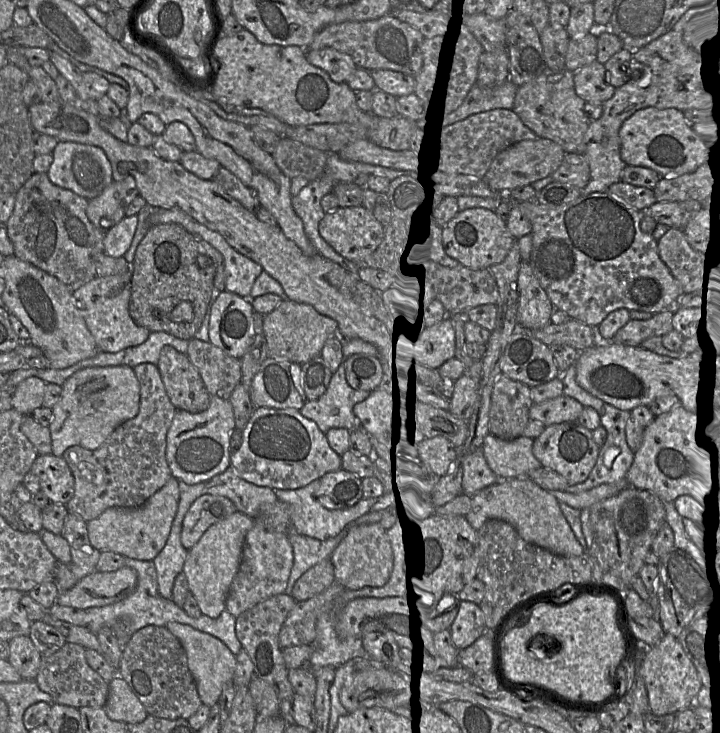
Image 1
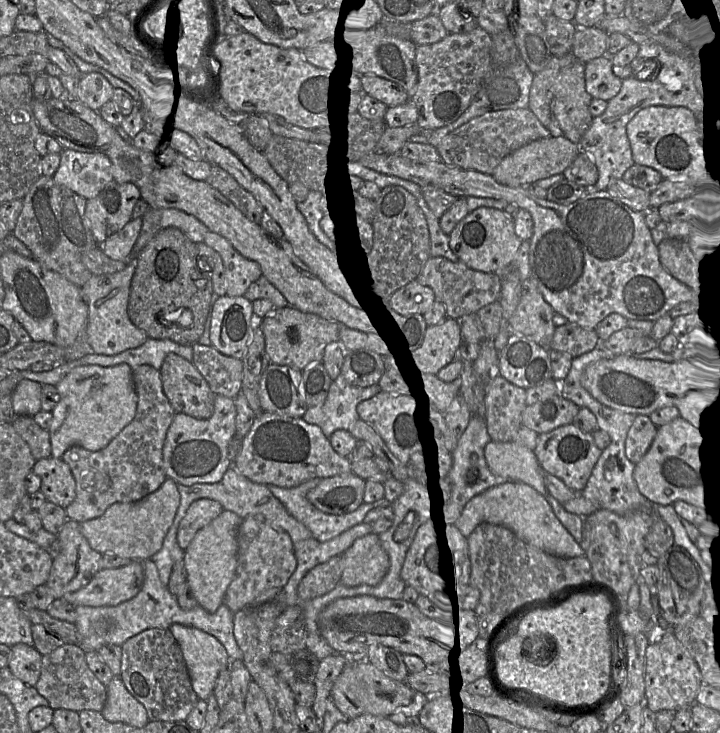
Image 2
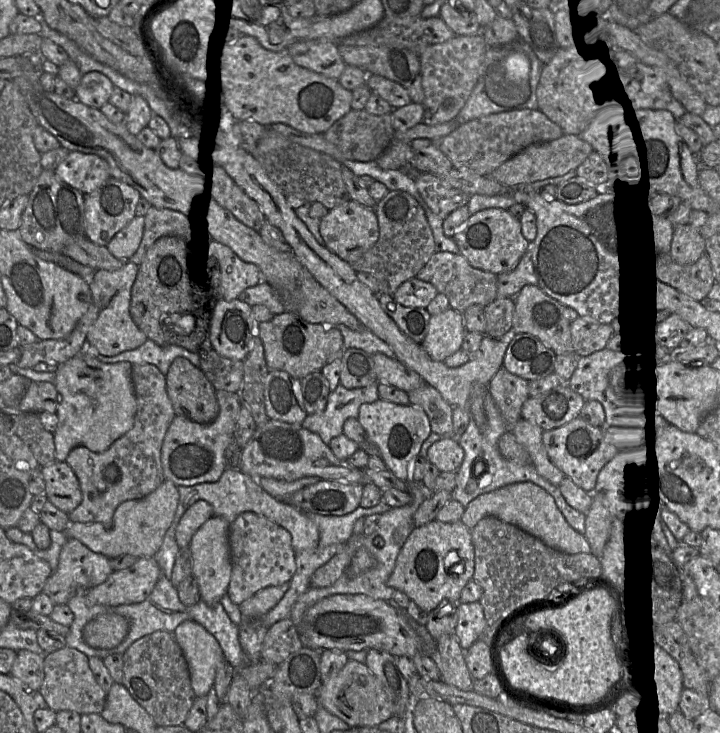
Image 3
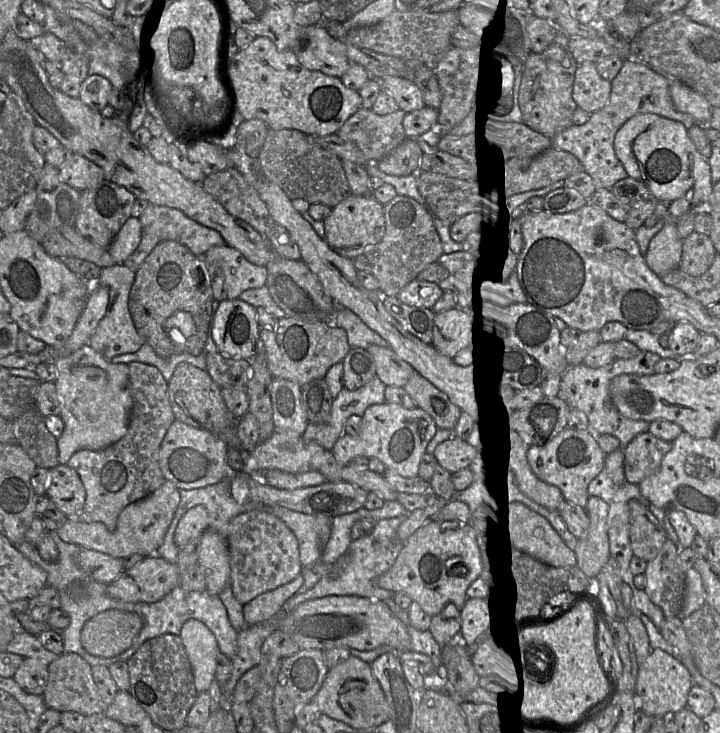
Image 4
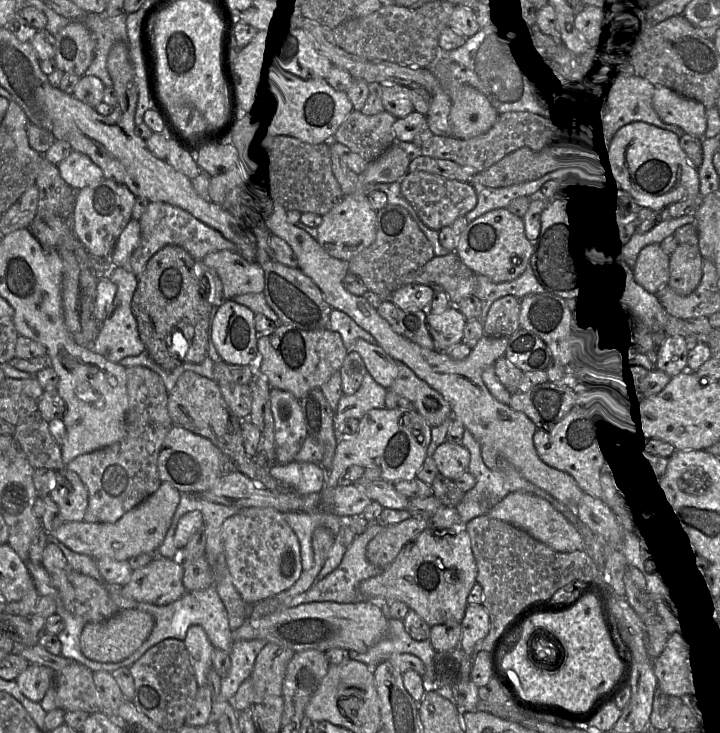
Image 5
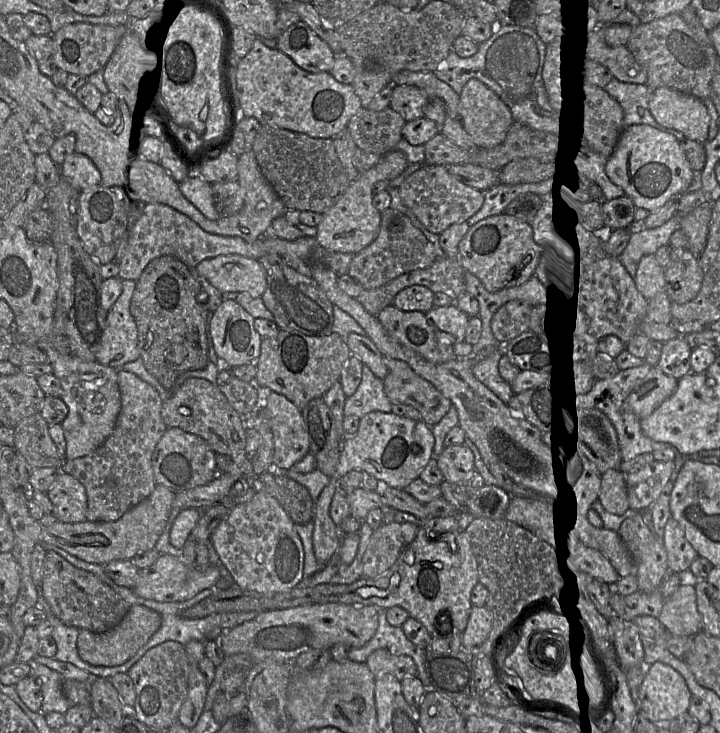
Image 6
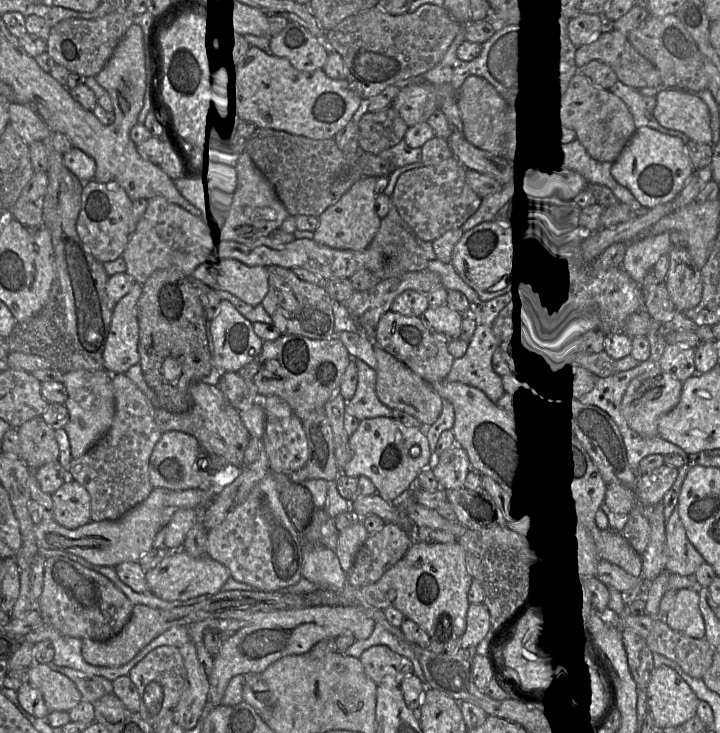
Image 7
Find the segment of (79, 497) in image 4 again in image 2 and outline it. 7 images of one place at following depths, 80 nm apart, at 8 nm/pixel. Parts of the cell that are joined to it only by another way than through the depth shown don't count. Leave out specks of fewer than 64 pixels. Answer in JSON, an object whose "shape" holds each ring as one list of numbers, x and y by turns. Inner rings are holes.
{"shape":[[52,456,36,460,32,471,40,477,40,492,48,502,67,508,76,497,75,479,69,466]]}

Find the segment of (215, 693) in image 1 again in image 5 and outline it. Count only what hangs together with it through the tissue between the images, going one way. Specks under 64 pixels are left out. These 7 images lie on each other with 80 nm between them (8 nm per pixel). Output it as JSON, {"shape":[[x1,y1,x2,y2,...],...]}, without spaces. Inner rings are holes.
{"shape":[[200,625,190,626,183,642,190,655,198,687,207,685,207,674,212,668,212,654,215,647]]}

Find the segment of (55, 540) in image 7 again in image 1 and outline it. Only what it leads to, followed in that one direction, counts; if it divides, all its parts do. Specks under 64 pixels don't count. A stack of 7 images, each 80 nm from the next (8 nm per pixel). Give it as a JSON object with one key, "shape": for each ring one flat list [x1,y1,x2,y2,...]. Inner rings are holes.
{"shape":[[171,477,166,484,150,496,144,504,136,508,110,507,97,518,87,522,87,533,90,544,100,552,114,552,124,557,150,561,162,550,169,535,179,502,178,480]]}

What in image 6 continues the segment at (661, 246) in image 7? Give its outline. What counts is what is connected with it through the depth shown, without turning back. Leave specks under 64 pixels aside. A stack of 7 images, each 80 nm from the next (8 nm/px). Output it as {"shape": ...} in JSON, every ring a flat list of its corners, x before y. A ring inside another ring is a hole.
{"shape":[[676,215,663,225,652,229,631,231,628,245,619,259,634,279,641,258,648,254,655,254,661,246,668,245,672,233,681,228,680,217]]}

